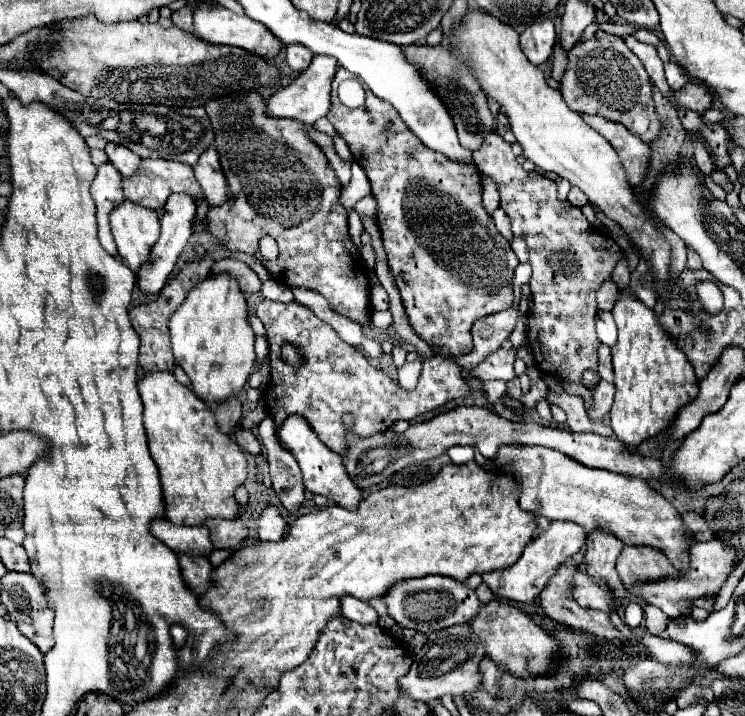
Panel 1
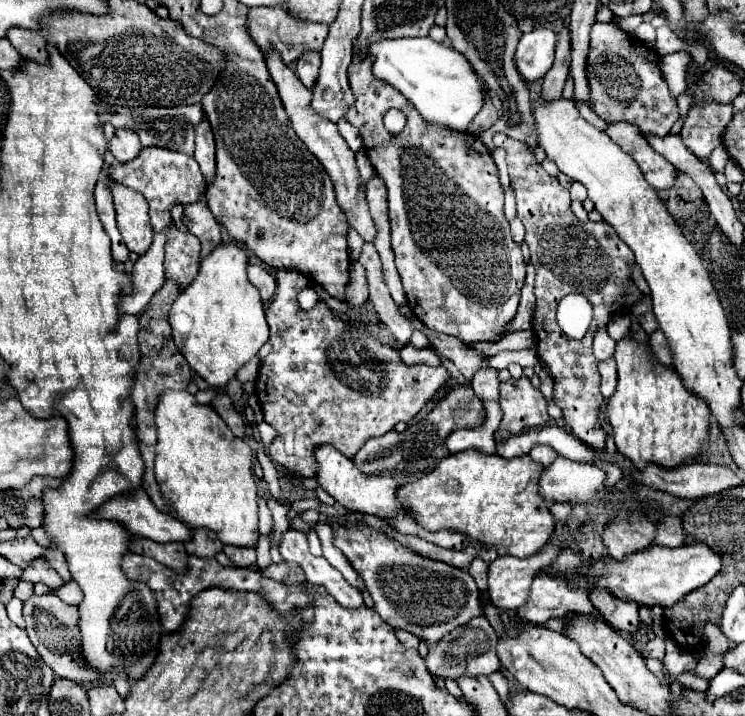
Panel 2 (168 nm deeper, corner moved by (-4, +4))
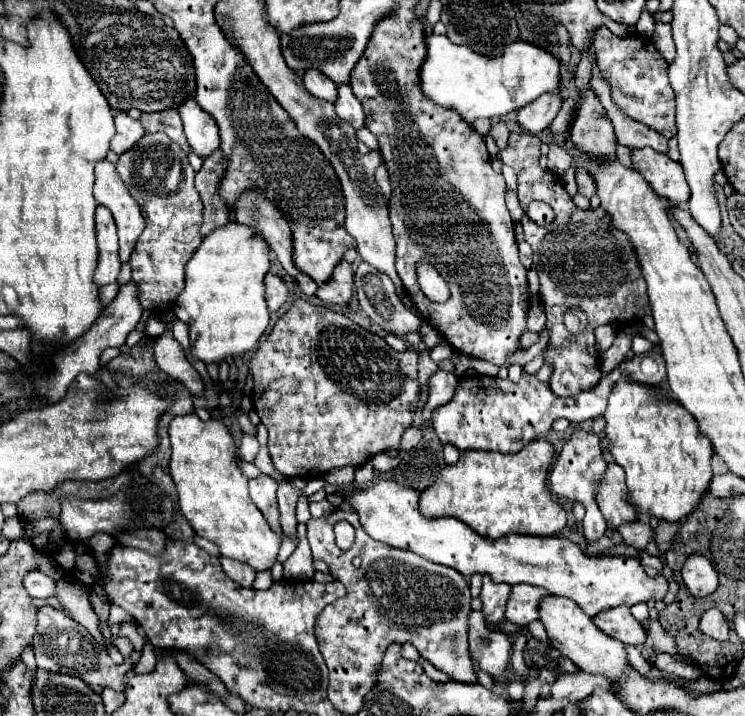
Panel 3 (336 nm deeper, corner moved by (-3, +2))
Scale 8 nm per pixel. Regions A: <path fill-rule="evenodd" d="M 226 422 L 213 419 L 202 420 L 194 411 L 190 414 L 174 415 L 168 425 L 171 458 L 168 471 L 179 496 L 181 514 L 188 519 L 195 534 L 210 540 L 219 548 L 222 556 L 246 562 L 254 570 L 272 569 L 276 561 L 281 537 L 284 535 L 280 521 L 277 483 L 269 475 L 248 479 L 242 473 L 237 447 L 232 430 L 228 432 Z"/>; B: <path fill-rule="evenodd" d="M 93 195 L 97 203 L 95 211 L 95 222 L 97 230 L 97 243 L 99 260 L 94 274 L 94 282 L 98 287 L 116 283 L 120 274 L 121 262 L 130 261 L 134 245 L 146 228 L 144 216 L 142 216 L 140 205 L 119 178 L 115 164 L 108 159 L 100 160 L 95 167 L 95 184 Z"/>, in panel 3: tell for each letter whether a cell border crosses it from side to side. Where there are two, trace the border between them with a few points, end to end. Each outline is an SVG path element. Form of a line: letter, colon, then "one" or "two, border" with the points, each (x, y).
A: two, border (249, 479), (248, 494), (251, 501), (259, 509), (269, 527), (280, 537)
B: two, border (97, 205), (102, 204), (113, 218), (118, 238), (118, 256), (121, 261)

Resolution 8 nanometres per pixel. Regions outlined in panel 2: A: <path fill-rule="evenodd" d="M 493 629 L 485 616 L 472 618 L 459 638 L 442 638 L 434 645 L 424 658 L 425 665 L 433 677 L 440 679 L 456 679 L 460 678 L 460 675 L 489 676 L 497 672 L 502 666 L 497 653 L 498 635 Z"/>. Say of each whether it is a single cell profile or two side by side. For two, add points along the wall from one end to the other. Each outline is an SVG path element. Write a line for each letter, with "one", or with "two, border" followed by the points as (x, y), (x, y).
A: one

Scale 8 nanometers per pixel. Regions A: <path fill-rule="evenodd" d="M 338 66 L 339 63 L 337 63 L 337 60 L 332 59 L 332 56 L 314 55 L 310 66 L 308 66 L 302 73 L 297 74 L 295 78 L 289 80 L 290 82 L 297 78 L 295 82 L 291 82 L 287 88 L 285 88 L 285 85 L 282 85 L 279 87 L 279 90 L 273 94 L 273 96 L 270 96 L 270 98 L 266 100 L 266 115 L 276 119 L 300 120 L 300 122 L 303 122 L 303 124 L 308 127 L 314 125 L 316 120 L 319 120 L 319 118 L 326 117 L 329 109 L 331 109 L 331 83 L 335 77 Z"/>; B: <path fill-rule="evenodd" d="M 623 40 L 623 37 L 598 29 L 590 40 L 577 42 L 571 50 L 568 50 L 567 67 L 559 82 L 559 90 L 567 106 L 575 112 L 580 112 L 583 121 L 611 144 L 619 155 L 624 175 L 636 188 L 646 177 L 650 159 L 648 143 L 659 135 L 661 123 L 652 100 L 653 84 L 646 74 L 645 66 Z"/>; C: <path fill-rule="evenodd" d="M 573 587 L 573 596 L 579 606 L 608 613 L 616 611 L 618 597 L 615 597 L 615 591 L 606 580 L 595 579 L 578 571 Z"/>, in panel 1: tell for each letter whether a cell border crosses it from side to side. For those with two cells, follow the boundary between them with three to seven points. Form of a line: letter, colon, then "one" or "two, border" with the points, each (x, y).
A: one
B: two, border (582, 115), (584, 113), (597, 113), (621, 123), (647, 143)
C: one

